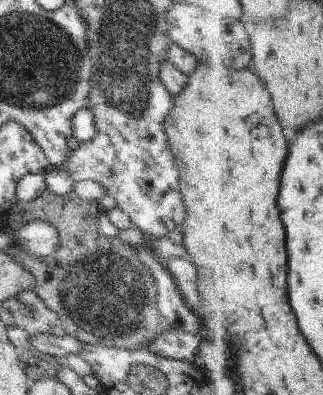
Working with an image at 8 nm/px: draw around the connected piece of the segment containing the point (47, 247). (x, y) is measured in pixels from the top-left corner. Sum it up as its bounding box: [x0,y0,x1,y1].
[18,220,59,258]

